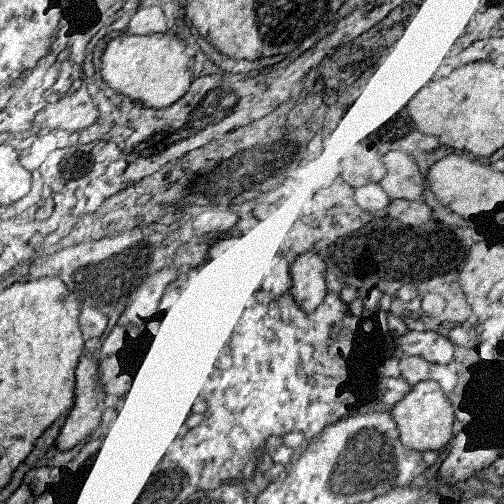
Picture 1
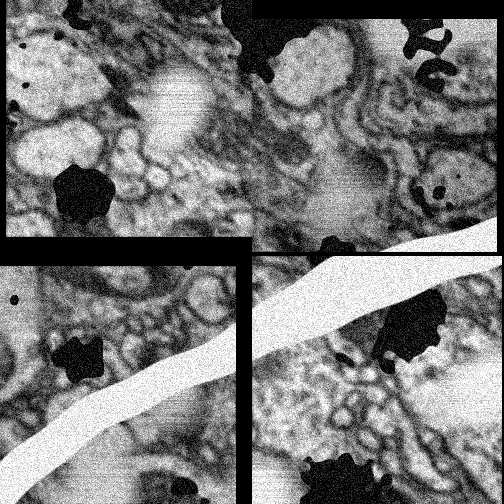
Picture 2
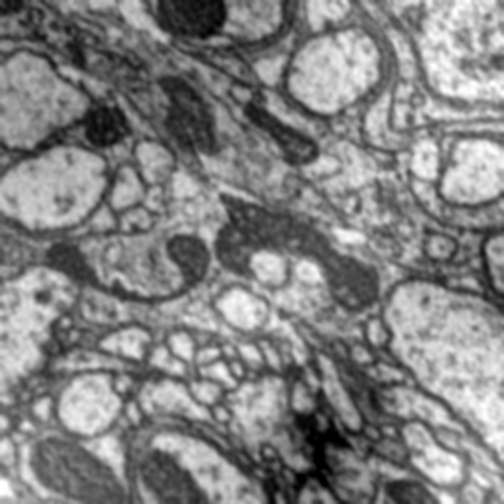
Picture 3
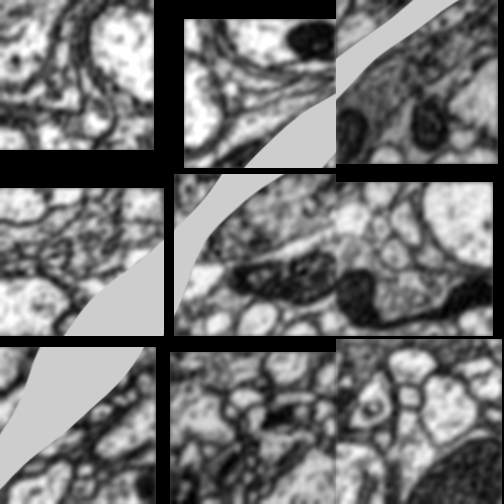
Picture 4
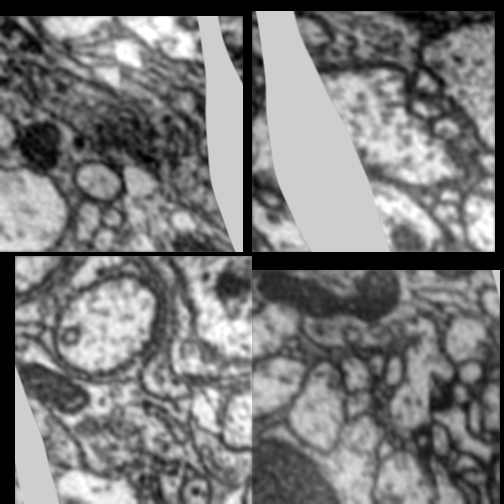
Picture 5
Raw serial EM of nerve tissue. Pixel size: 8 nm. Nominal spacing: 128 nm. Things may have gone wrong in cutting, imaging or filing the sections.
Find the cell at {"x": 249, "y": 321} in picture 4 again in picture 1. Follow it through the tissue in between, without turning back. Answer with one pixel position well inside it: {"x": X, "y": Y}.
{"x": 269, "y": 277}

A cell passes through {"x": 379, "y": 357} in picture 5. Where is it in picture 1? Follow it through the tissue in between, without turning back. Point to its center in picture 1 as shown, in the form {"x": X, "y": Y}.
{"x": 391, "y": 391}

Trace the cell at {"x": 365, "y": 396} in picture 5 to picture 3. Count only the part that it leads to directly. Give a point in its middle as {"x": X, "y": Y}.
{"x": 124, "y": 383}

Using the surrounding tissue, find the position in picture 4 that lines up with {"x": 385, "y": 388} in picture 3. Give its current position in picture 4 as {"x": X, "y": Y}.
{"x": 105, "y": 421}

